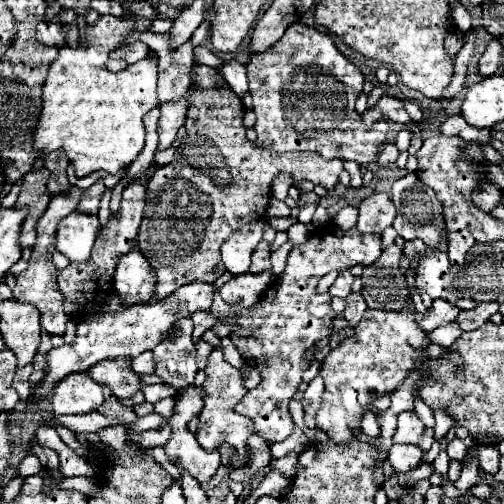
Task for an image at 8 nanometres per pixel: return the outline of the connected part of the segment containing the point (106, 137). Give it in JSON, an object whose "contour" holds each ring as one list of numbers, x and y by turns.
{"contour":[[102,15,94,27,88,27,86,49,66,45,50,65,42,89,42,115,34,143,36,149,44,153,64,149,78,177,86,177,94,171,116,175,120,169,130,167,144,147,144,115,160,105,156,91,158,59,154,53,148,53,140,63,128,65,118,73,106,69,110,53,118,47,108,35,130,35,134,31,134,19]]}

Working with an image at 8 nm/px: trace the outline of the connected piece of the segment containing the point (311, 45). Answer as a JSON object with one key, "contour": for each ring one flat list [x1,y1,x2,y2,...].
{"contour":[[292,23,270,49,252,55,246,69,254,97,256,147,274,153,312,147,324,159,342,161,376,159,382,151,390,133,390,121,378,119,368,127,362,115,348,107,348,123,344,123,344,83,362,83,364,73,338,51,328,33,304,23]]}

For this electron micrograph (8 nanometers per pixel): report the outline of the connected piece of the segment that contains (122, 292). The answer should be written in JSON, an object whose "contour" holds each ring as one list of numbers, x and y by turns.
{"contour":[[136,243,118,261,114,273,114,289,118,291,122,305,144,303,156,289,156,271,148,263,140,247,136,247]]}

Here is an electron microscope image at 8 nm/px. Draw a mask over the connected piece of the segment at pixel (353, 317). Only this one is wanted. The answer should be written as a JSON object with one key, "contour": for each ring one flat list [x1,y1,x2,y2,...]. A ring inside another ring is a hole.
{"contour":[[350,293,346,297,346,309,344,309,344,317,350,323,350,327,354,327,354,323,364,315,364,311,366,311,364,297,360,293]]}

